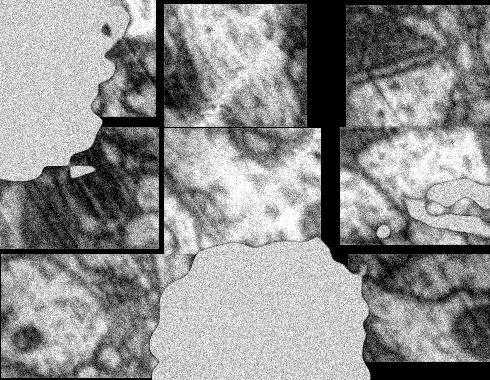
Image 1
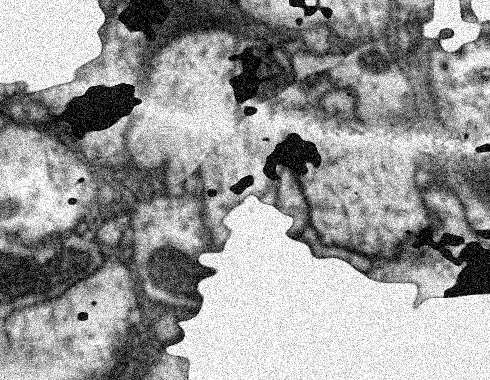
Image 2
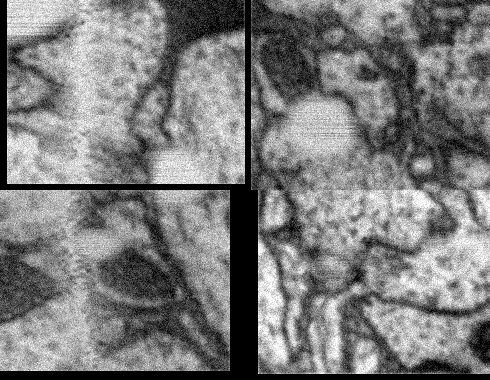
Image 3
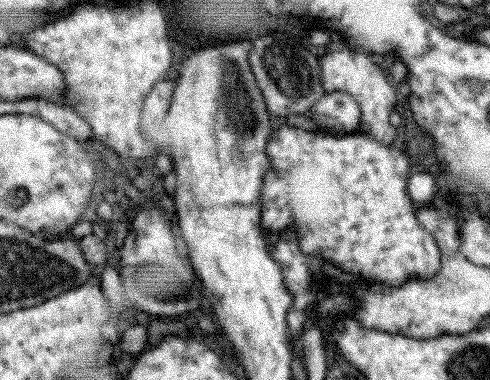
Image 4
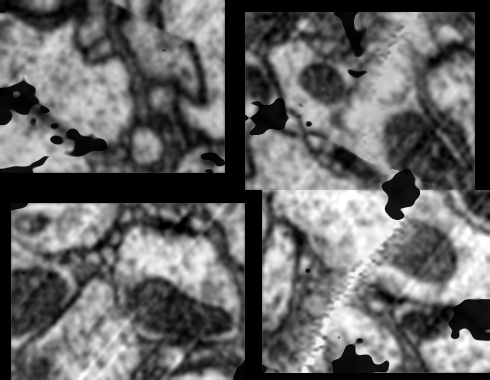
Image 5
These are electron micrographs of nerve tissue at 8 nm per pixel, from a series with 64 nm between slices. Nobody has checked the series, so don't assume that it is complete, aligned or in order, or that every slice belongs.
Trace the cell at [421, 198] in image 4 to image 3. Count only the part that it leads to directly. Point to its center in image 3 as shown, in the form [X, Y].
[421, 166]

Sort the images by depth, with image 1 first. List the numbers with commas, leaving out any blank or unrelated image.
1, 4, 3, 2, 5

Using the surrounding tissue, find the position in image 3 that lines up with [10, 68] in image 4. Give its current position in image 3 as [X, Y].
[11, 83]

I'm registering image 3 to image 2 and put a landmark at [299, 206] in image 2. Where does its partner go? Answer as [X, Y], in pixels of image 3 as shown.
[279, 209]

